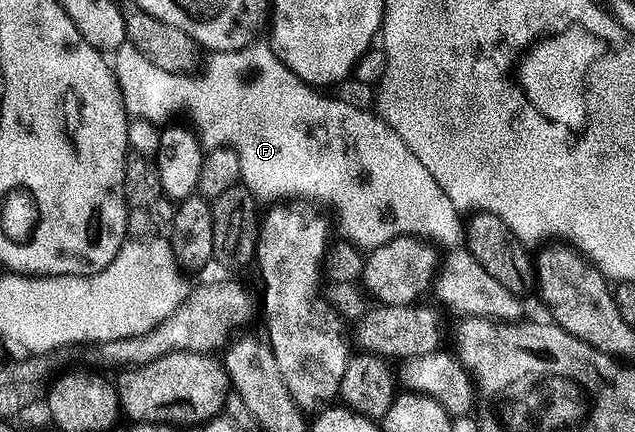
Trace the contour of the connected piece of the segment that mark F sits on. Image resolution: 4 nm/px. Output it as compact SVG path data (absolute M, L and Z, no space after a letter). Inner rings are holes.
M129 43L112 54L112 68L124 107L131 118L166 123L173 113L187 113L192 132L203 150L231 149L240 159L241 184L259 202L286 203L290 197L319 201L334 208L341 236L363 251L369 251L397 237L417 237L441 247L458 247L466 240L463 214L452 207L440 183L424 168L424 163L408 151L404 139L384 123L377 112L342 105L266 105L266 43L245 45L227 53L211 52L202 73L160 70L144 59Z

